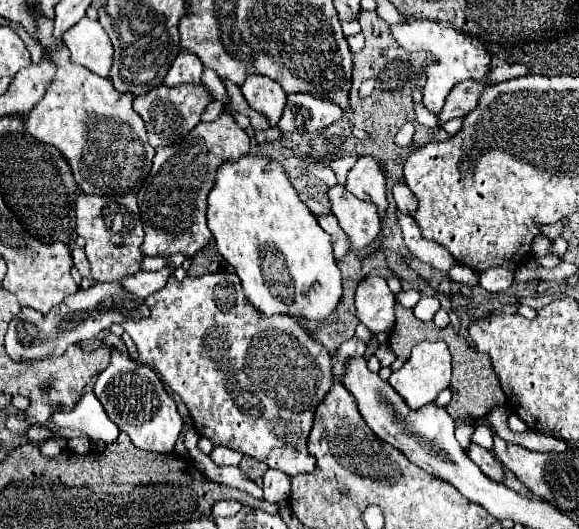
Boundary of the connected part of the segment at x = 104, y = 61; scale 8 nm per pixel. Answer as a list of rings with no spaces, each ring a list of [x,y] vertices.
[[[82,18],[74,28],[64,34],[64,42],[72,54],[74,64],[80,64],[94,74],[108,78],[110,66],[114,62],[114,50],[100,22]]]

